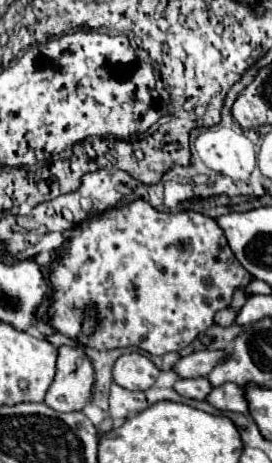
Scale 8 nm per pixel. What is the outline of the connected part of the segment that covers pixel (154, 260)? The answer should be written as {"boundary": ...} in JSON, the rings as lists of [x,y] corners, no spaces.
{"boundary":[[[137,199],[131,205],[121,205],[115,217],[101,217],[83,225],[75,233],[63,257],[45,267],[53,269],[47,279],[55,285],[55,303],[51,305],[49,319],[53,327],[73,341],[81,341],[81,317],[85,305],[97,303],[95,333],[85,337],[85,345],[93,349],[115,347],[139,347],[151,355],[165,355],[169,351],[181,351],[197,335],[205,333],[213,325],[217,311],[231,305],[233,289],[251,281],[251,275],[241,269],[241,263],[233,257],[225,235],[215,219],[195,211],[163,213],[153,209],[147,201]]]}

